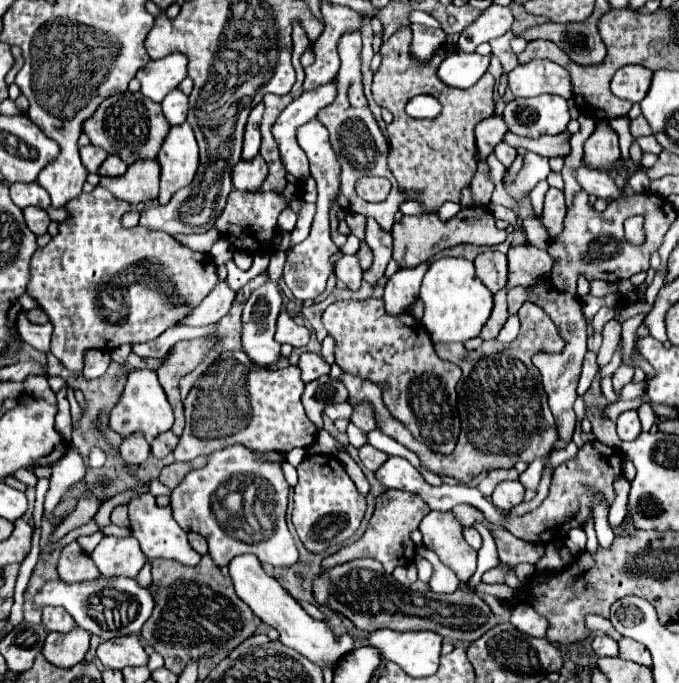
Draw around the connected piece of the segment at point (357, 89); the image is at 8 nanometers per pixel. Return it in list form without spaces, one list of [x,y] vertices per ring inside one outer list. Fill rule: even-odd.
[[[344,34],[340,38],[340,42],[338,42],[338,54],[340,54],[342,66],[340,66],[340,72],[338,72],[338,78],[336,78],[338,80],[336,82],[338,96],[336,96],[336,100],[330,106],[326,106],[326,108],[320,110],[318,120],[328,128],[328,132],[330,132],[330,144],[332,144],[332,150],[336,154],[336,160],[340,164],[338,202],[340,202],[342,210],[364,214],[364,216],[372,216],[382,226],[382,230],[390,232],[392,218],[394,218],[398,206],[406,200],[406,194],[402,192],[402,188],[398,186],[394,174],[390,172],[390,168],[386,164],[388,144],[386,144],[386,138],[380,132],[378,124],[376,124],[376,120],[374,120],[374,116],[372,116],[372,112],[368,108],[368,100],[366,100],[362,84],[360,84],[362,82],[360,52],[362,52],[362,38],[360,38],[360,34]],[[362,176],[386,176],[392,182],[390,196],[384,202],[376,202],[376,204],[374,202],[366,202],[360,196],[356,196],[354,184]]]

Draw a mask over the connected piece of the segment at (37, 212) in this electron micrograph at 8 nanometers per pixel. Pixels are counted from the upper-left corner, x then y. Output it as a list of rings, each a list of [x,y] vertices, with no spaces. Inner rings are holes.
[[[26,208],[24,210],[24,218],[28,222],[28,228],[40,236],[40,234],[46,234],[48,230],[48,224],[50,224],[50,216],[46,214],[44,208]]]

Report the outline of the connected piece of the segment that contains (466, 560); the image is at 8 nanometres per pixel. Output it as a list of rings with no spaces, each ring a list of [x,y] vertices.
[[[428,512],[420,522],[420,532],[424,534],[424,546],[452,568],[460,582],[474,574],[476,552],[462,538],[460,522],[452,512]]]

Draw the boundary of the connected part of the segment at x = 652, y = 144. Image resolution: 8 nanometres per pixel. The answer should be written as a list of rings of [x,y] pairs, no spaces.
[[[640,136],[638,138],[638,144],[640,144],[640,148],[644,152],[654,152],[654,154],[660,154],[662,152],[662,148],[658,146],[658,142],[656,142],[654,136]]]

